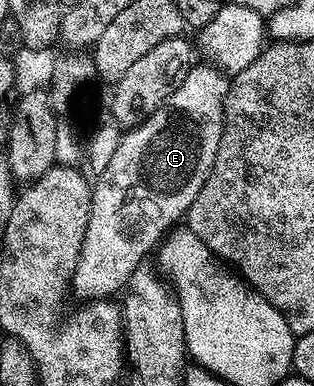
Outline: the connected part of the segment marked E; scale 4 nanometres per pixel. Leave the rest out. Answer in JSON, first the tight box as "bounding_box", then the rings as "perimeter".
{"bounding_box":[73,66,230,301],"perimeter":[[[191,66],[180,89],[170,95],[168,107],[174,111],[153,111],[143,123],[129,128],[123,134],[120,145],[116,145],[116,153],[112,153],[108,169],[104,169],[93,180],[88,229],[73,282],[73,290],[84,295],[85,300],[97,301],[114,297],[114,294],[117,296],[130,282],[132,273],[136,273],[136,269],[147,262],[146,254],[161,241],[162,234],[177,219],[179,222],[185,216],[192,201],[196,201],[196,193],[200,193],[200,189],[204,189],[204,181],[208,181],[210,170],[216,161],[216,149],[220,149],[230,79],[217,66],[198,66]]]}

